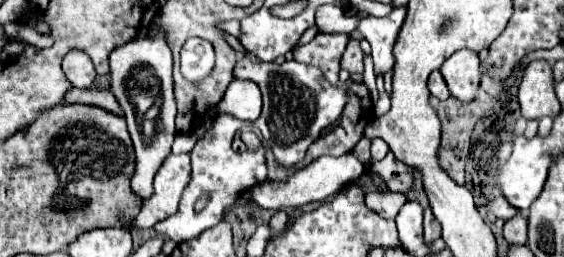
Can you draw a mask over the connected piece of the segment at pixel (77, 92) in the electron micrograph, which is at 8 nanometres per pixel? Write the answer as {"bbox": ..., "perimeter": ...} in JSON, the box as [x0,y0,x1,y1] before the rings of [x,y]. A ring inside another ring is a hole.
{"bbox":[63,87,124,116],"perimeter":[[[89,87],[85,89],[73,88],[66,93],[63,104],[87,104],[104,108],[115,115],[124,116],[115,96],[109,89]]]}

